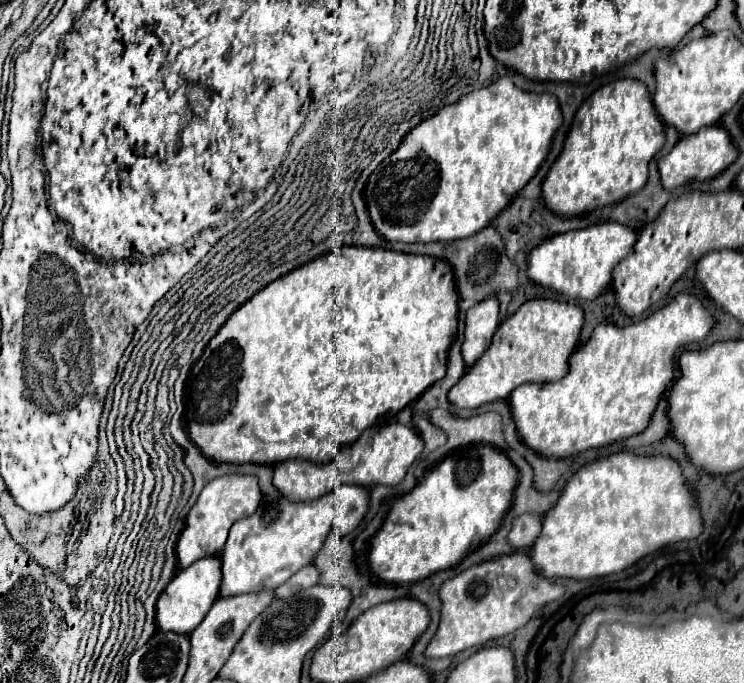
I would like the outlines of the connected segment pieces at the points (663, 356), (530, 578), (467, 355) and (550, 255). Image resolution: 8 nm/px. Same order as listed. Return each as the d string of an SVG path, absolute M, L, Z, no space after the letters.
M681 292L667 306L653 312L645 320L631 326L599 324L587 344L577 348L569 358L569 374L559 382L545 384L521 384L511 392L509 406L523 442L541 456L569 458L577 452L591 448L603 448L613 442L627 440L641 434L661 400L675 380L675 354L679 348L701 342L717 324L709 310L695 296Z
M513 552L475 564L443 584L439 630L429 642L425 654L433 658L455 656L467 648L483 646L493 638L513 634L523 628L541 606L561 598L565 590L563 584L551 582L535 570L529 552Z
M489 298L481 304L475 304L467 310L467 326L465 326L465 340L463 340L463 358L467 366L487 350L491 338L499 326L499 300Z
M617 222L595 224L583 230L565 232L553 236L539 244L529 256L527 276L543 286L549 286L567 298L575 300L595 300L601 292L607 290L613 278L613 268L633 252L637 242L637 232L629 226Z

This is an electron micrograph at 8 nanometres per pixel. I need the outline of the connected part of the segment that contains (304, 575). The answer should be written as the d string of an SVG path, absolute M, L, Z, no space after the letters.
M313 564L305 566L297 574L293 574L285 584L281 584L275 590L275 594L277 594L277 598L289 598L289 596L293 596L293 594L297 594L309 586L315 586L319 582L319 578L321 578L321 572Z

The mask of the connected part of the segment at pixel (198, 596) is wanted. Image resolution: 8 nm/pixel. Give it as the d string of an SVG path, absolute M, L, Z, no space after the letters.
M205 556L193 562L189 568L179 570L157 600L155 606L157 626L165 632L169 630L177 634L193 632L193 628L197 628L197 624L201 624L201 620L205 618L205 612L209 612L213 602L219 598L219 586L221 586L221 562L215 556L213 558Z

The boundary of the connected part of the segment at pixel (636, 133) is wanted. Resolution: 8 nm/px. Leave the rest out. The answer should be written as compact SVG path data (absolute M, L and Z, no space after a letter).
M623 78L600 87L577 110L565 150L543 182L545 206L557 216L577 216L637 194L647 182L649 162L661 152L663 144L663 122L641 80Z

